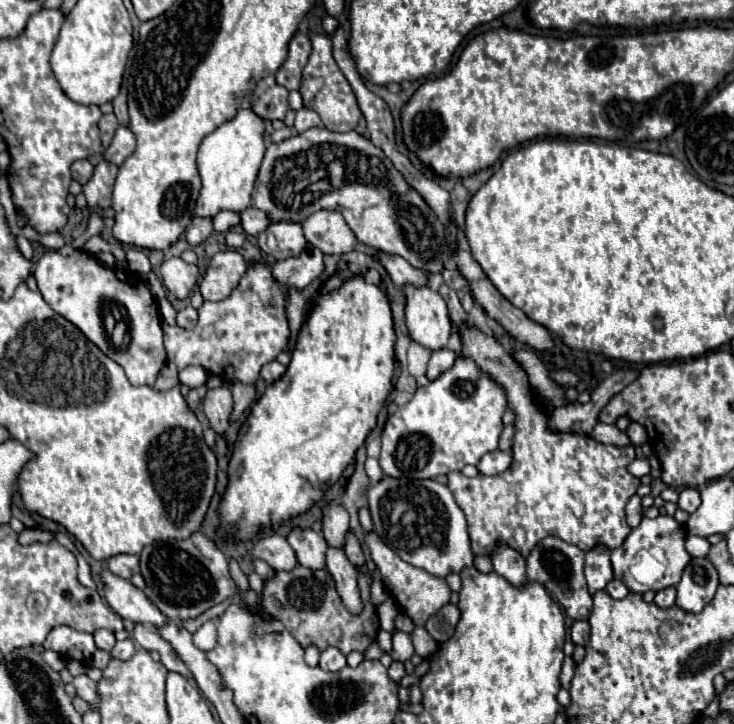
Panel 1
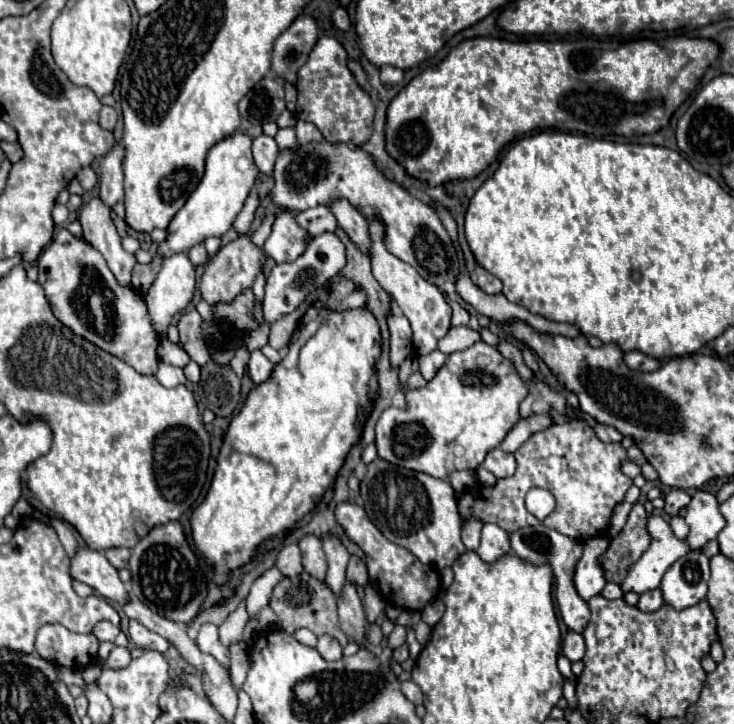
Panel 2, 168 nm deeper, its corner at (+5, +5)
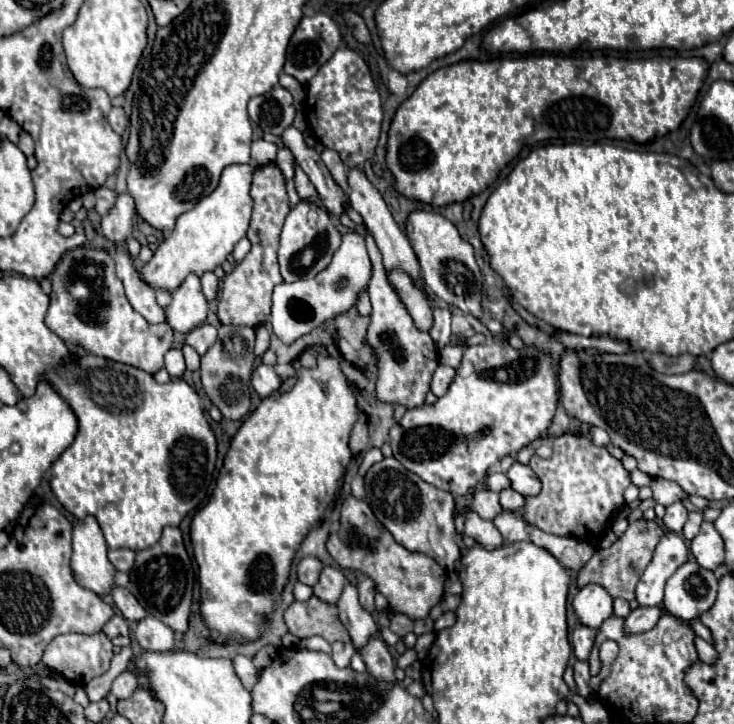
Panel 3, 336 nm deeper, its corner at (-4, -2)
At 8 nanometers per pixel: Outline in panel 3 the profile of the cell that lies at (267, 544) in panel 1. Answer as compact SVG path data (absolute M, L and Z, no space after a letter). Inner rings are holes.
M302 557L300 563L296 565L296 575L298 581L304 585L316 585L318 583L318 575L320 575L322 563L316 557Z

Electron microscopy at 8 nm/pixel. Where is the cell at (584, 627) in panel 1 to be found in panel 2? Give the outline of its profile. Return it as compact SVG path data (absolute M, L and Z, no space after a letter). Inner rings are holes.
M569 632L567 638L563 640L563 654L565 654L571 662L581 660L583 654L585 654L583 636L581 636L581 634L575 634L575 632Z

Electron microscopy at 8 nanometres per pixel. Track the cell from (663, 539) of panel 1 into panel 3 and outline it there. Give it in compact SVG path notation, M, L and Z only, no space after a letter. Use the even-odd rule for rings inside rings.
M668 531L656 545L654 557L636 587L636 601L646 607L662 605L666 579L688 561L688 547L682 535Z

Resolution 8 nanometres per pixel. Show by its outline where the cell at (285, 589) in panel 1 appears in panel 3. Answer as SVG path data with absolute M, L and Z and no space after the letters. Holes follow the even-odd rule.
M312 595L308 601L294 601L288 605L284 611L284 621L288 625L288 631L298 639L320 635L328 643L350 641L346 627L338 619L336 605L324 603L316 595Z

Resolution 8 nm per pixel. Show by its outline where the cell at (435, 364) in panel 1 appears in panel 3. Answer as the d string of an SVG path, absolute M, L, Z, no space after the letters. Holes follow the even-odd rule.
M438 365L436 371L434 371L434 375L432 375L432 383L430 383L432 393L434 393L436 397L442 397L442 395L448 391L454 375L456 375L456 371L454 371L452 367L448 367L448 365Z

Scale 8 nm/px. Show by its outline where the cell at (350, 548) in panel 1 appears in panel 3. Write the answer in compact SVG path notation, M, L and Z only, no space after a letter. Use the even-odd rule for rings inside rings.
M358 575L358 593L360 593L360 603L366 611L374 611L374 595L376 595L376 587L372 583L372 579L368 579L366 575Z

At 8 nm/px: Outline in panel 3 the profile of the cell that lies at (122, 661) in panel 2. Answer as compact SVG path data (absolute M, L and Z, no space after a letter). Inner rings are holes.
M122 671L114 683L112 683L112 693L118 697L118 699L126 699L134 693L134 689L138 687L138 679L136 679L136 673L132 671Z

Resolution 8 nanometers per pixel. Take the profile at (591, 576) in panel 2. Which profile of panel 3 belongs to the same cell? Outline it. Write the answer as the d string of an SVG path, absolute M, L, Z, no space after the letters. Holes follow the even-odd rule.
M596 583L584 585L574 597L572 605L580 623L594 629L598 629L600 623L612 615L612 597L608 595L608 591L604 591L604 587Z

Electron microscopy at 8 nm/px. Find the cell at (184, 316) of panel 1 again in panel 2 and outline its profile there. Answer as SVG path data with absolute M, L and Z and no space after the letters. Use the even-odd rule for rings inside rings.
M189 308L187 312L181 314L181 320L177 324L179 328L179 336L181 336L181 344L183 350L191 356L191 360L195 360L199 366L203 366L209 360L209 350L205 346L205 336L203 336L203 318L199 316L199 312L195 308Z

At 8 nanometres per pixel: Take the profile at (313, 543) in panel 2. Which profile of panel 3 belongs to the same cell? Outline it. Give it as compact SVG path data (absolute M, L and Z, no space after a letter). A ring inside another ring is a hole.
M324 565L322 573L320 573L320 581L312 587L314 595L320 597L326 603L336 603L338 597L340 597L340 593L342 593L344 581L346 581L346 577L344 577L342 569Z

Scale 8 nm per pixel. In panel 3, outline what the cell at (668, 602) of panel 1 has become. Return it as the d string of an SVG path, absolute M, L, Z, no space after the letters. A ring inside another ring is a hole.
M638 607L636 611L630 611L626 617L626 631L628 633L644 633L652 629L662 615L660 607Z

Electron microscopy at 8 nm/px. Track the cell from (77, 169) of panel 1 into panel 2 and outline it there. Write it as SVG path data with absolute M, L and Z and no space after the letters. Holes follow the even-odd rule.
M83 168L83 170L79 172L77 180L81 182L81 186L83 186L85 192L91 192L91 190L97 186L97 174L95 174L91 168Z

